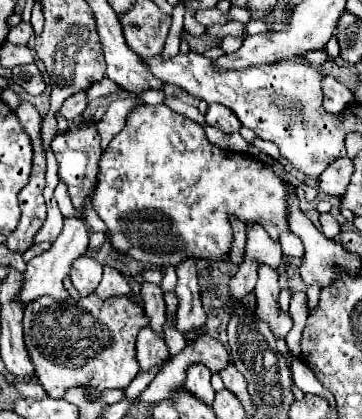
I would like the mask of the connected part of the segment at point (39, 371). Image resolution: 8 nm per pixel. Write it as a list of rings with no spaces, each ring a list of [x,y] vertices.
[[[95,293],[81,297],[81,307],[73,297],[57,301],[43,297],[25,309],[25,345],[35,365],[35,375],[53,399],[61,399],[67,387],[93,387],[91,395],[105,389],[125,389],[139,373],[135,361],[135,337],[147,325],[147,317],[129,297],[99,299]]]

